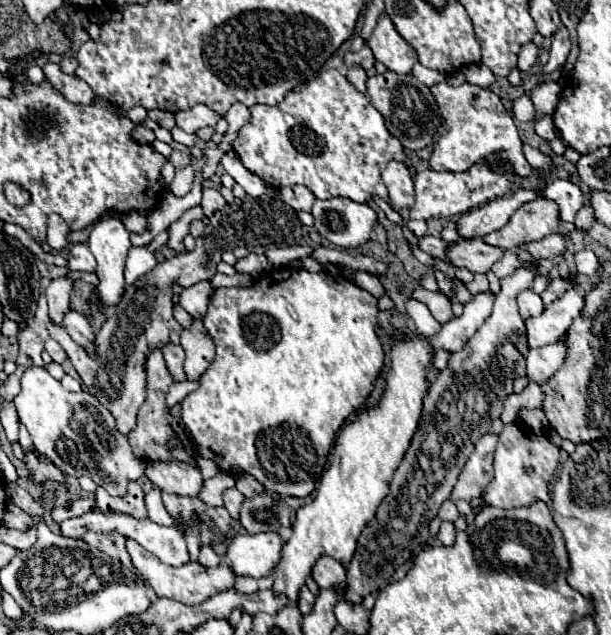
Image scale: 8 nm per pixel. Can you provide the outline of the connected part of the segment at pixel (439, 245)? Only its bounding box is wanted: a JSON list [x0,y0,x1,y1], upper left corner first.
[417,236,449,260]

